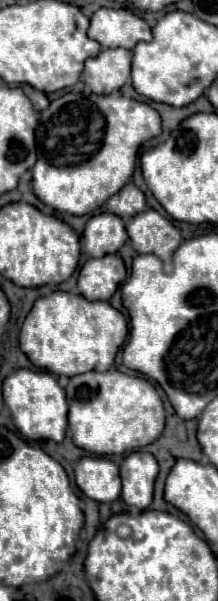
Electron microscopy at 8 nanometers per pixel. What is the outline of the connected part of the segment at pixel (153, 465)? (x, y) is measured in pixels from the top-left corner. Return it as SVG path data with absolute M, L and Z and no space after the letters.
M129 453L121 463L123 491L121 499L137 509L147 509L153 499L153 483L159 473L157 461L151 453Z

